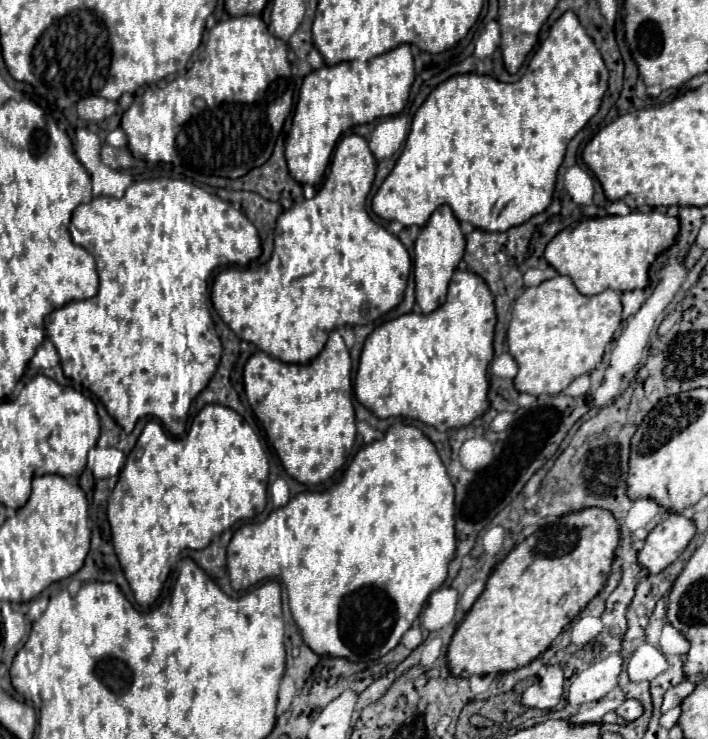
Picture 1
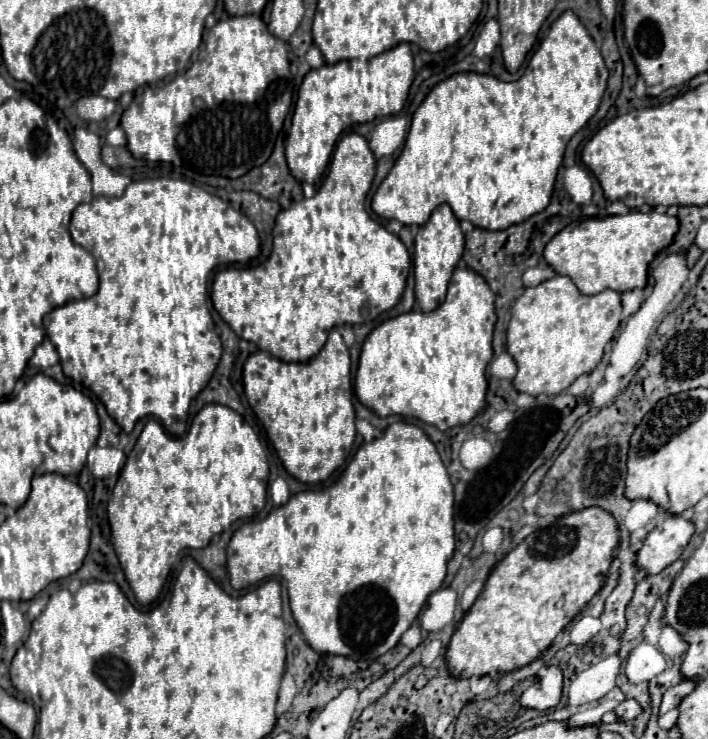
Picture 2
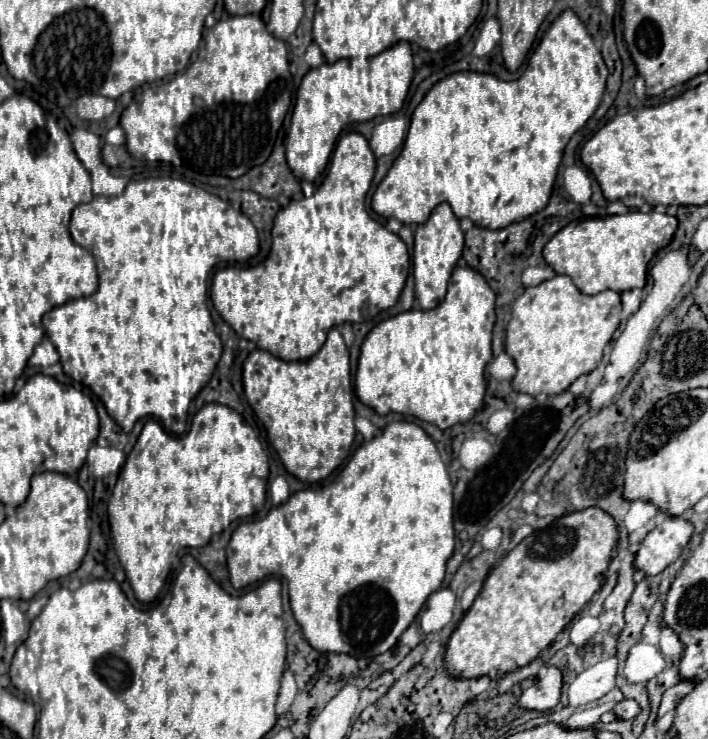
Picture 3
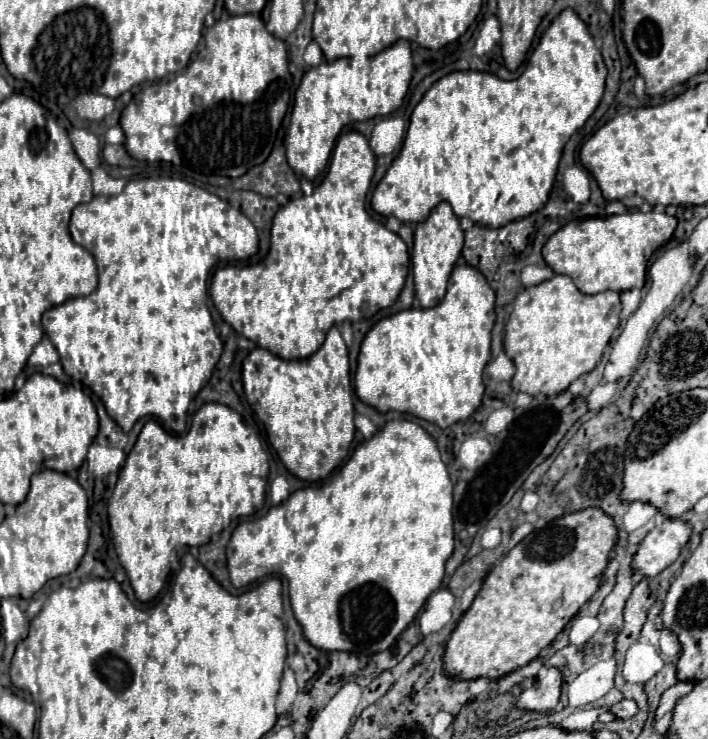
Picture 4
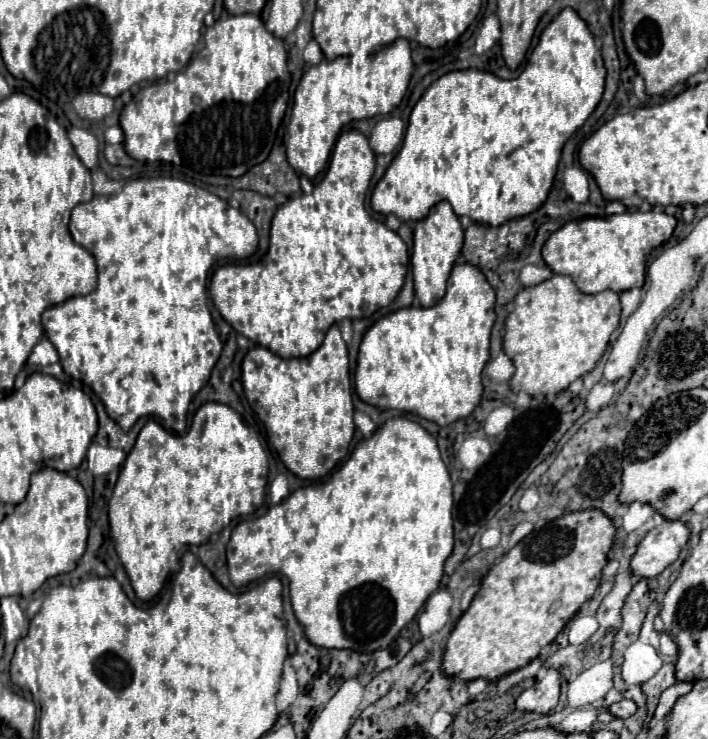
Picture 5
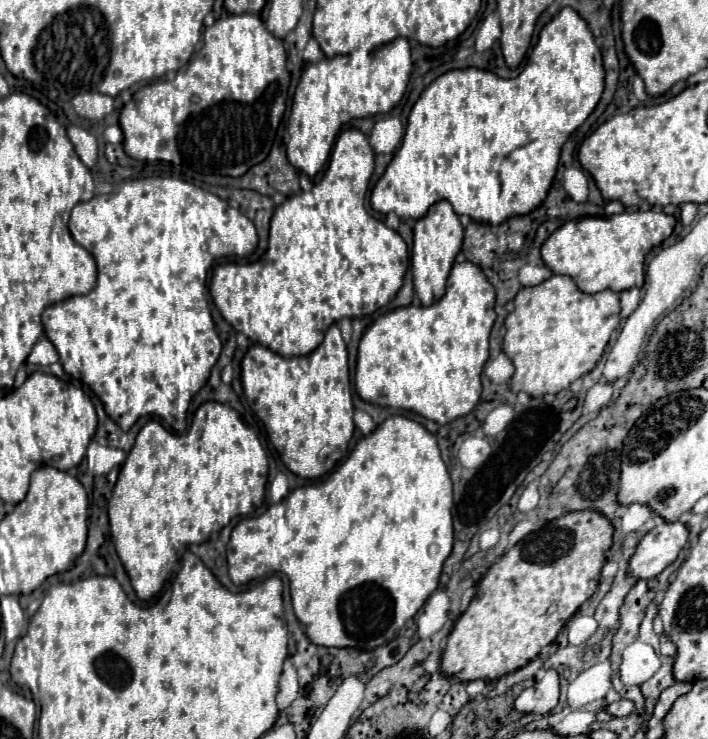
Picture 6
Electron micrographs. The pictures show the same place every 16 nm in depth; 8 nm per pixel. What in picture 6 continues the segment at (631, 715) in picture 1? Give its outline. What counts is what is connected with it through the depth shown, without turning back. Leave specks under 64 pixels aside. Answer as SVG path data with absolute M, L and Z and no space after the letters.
M618 700L618 702L612 702L606 706L606 712L612 714L612 716L628 716L634 712L634 704L630 700Z

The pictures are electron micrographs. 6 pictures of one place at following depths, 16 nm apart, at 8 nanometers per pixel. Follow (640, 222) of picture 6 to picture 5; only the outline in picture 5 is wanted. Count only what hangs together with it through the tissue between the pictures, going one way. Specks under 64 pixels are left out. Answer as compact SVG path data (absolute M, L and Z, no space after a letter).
M624 212L604 218L582 218L566 222L544 244L542 258L554 274L566 274L584 294L602 290L624 292L644 286L646 256L672 236L676 218L664 212Z

